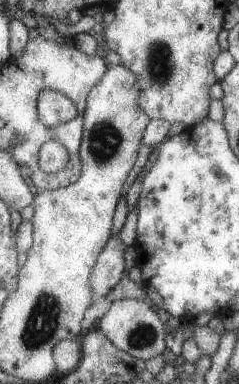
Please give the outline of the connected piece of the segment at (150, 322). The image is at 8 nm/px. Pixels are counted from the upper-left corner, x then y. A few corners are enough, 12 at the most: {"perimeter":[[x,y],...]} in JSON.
{"perimeter":[[110,302],[96,320],[106,339],[136,359],[156,357],[164,316],[146,302]]}

